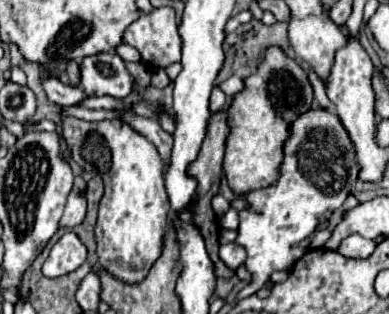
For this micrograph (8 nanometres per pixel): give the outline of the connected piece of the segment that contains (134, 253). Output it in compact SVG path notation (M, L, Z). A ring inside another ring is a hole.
M62 118L62 128L64 140L68 142L72 156L80 164L86 164L80 156L80 148L90 134L96 132L106 140L112 152L112 164L110 170L102 176L106 192L100 200L100 212L96 222L100 266L110 276L126 284L142 282L152 264L162 254L166 226L170 224L170 202L164 190L164 162L156 146L120 120L104 120L92 124L76 118ZM74 138L80 138L80 146L72 146Z

